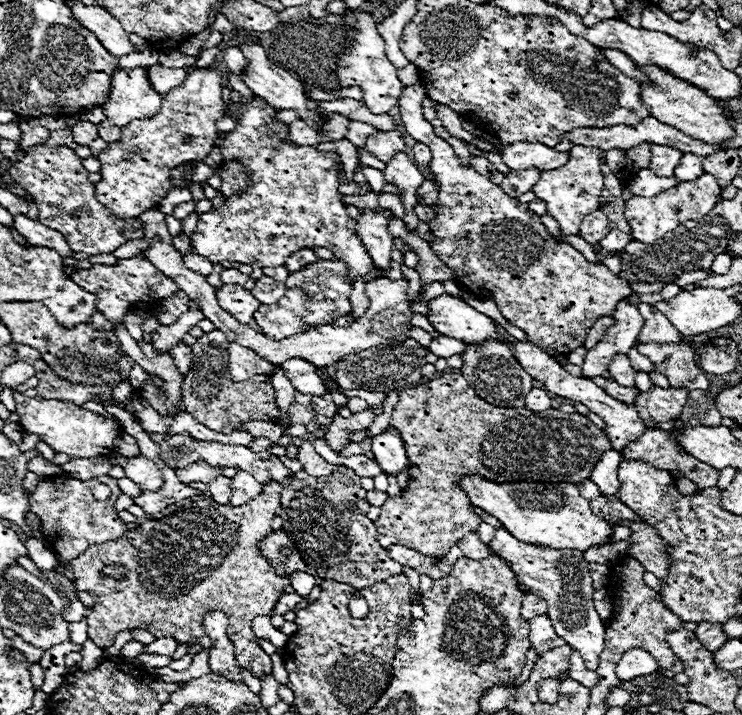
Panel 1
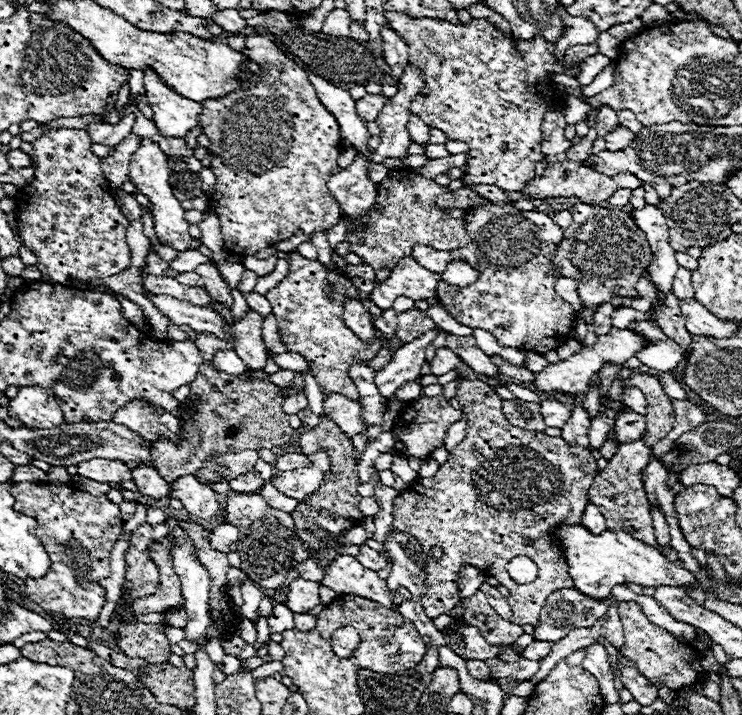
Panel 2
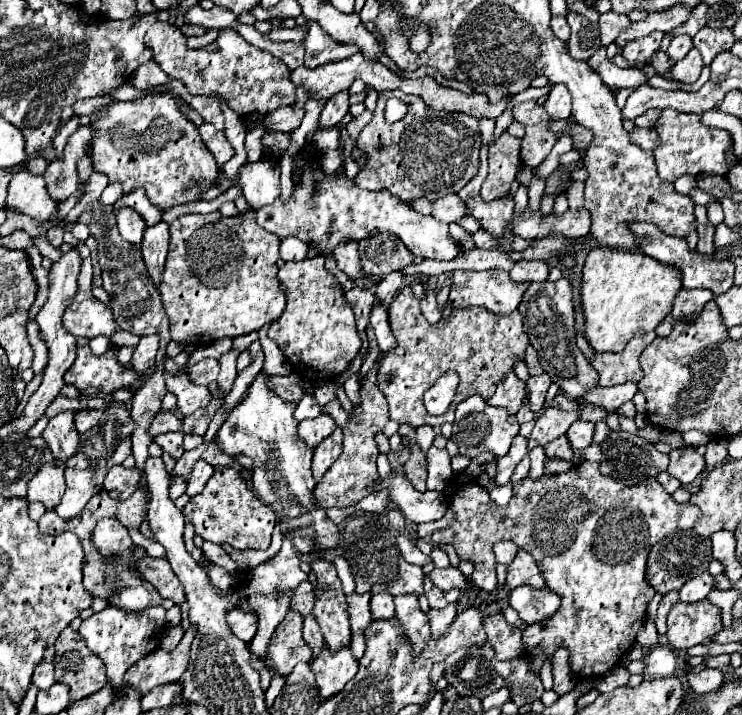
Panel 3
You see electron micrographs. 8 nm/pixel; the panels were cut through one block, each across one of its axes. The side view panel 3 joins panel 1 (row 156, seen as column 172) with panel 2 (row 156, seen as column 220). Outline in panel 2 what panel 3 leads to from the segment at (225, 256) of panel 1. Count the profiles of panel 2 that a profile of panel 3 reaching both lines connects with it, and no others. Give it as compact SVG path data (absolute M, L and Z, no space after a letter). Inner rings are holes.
M248 36L244 54L262 66L264 76L258 82L260 88L252 86L236 92L238 96L226 96L222 100L204 100L198 124L202 126L202 134L208 136L214 152L210 168L216 174L218 184L210 194L210 208L222 224L224 246L230 252L250 256L290 238L296 230L302 230L310 240L314 232L326 232L342 220L338 202L326 188L330 168L336 166L342 152L342 136L334 116L318 102L306 72L286 58L268 36Z

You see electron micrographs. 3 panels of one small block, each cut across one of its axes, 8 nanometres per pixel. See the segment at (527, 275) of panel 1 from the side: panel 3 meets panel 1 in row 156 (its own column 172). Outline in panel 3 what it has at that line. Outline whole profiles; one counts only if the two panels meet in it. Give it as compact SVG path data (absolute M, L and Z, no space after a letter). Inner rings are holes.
M166 432L166 434L158 434L158 436L154 438L154 442L160 444L160 448L162 448L164 452L168 452L174 460L178 460L178 458L184 454L182 438L184 438L182 432Z

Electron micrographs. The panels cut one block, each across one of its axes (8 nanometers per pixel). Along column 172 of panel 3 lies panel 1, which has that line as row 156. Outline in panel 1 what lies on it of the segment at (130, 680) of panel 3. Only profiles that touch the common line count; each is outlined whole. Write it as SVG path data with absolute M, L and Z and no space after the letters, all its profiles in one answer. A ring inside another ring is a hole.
M650 148L650 170L656 176L672 176L674 166L678 166L678 160L682 158L682 152L674 152L674 148Z

